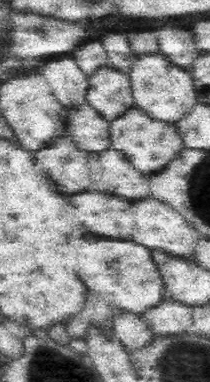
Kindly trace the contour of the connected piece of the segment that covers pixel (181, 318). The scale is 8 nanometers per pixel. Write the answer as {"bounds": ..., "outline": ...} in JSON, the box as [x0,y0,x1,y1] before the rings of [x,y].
{"bounds":[141,298,191,335],"outline":[[[169,298],[150,308],[141,317],[156,335],[186,331],[191,325],[190,307]]]}

